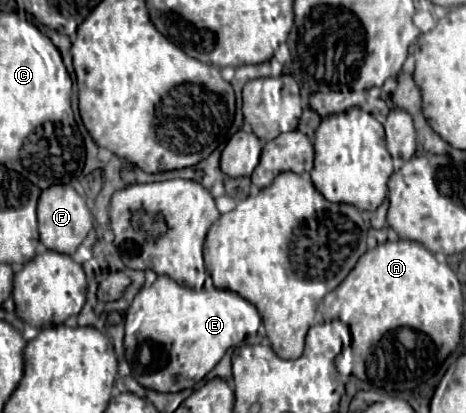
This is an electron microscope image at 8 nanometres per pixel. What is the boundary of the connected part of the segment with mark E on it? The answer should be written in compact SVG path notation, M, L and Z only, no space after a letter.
M207 272L201 289L177 285L167 275L157 277L151 287L143 287L135 295L124 315L123 324L125 357L133 379L145 389L167 393L183 387L195 387L195 383L199 383L215 367L215 361L221 359L229 347L237 347L243 341L257 344L261 317L255 305L247 299L233 291L217 289Z

